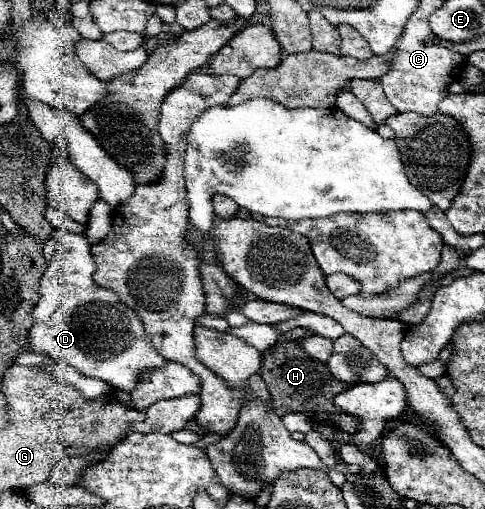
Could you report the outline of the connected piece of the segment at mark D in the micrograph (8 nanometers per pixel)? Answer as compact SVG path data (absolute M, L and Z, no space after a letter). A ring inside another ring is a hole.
M55 229L53 233L57 237L57 249L39 281L39 301L33 309L35 323L29 329L29 349L31 353L47 355L51 361L67 363L85 377L101 379L115 389L131 393L145 371L165 367L169 361L153 347L151 337L143 331L141 317L115 291L103 289L93 281L95 261L85 237L63 229Z

